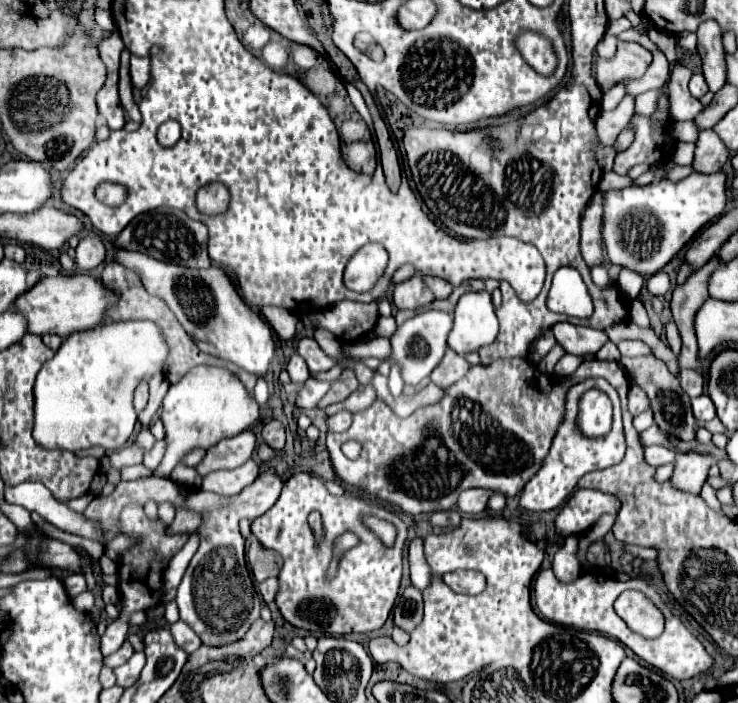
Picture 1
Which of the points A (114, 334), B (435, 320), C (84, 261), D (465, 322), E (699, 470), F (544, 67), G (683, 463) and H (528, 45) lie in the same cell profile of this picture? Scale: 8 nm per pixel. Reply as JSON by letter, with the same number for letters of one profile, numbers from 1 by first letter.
{"A":1,"B":2,"C":3,"D":4,"E":5,"F":6,"G":5,"H":6}

